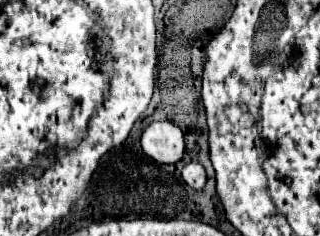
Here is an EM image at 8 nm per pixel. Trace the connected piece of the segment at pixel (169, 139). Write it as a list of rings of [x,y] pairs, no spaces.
[[[169,120],[151,122],[141,136],[143,152],[159,164],[175,164],[183,158],[183,132]]]

